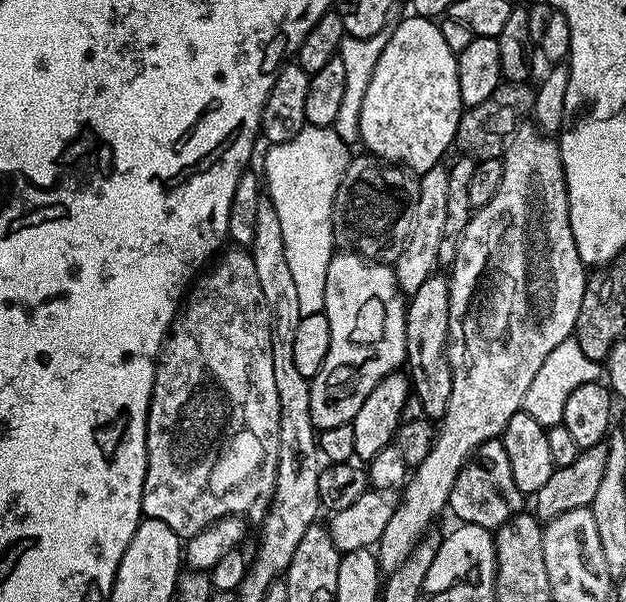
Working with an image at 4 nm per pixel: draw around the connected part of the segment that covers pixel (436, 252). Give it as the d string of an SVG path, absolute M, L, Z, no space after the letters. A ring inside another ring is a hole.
M444 164L431 167L420 174L419 203L415 207L415 223L411 227L411 235L391 268L397 277L397 286L402 294L412 295L428 277L434 276L433 269L441 257L441 244L445 236L443 226L447 219L447 179L448 168Z

